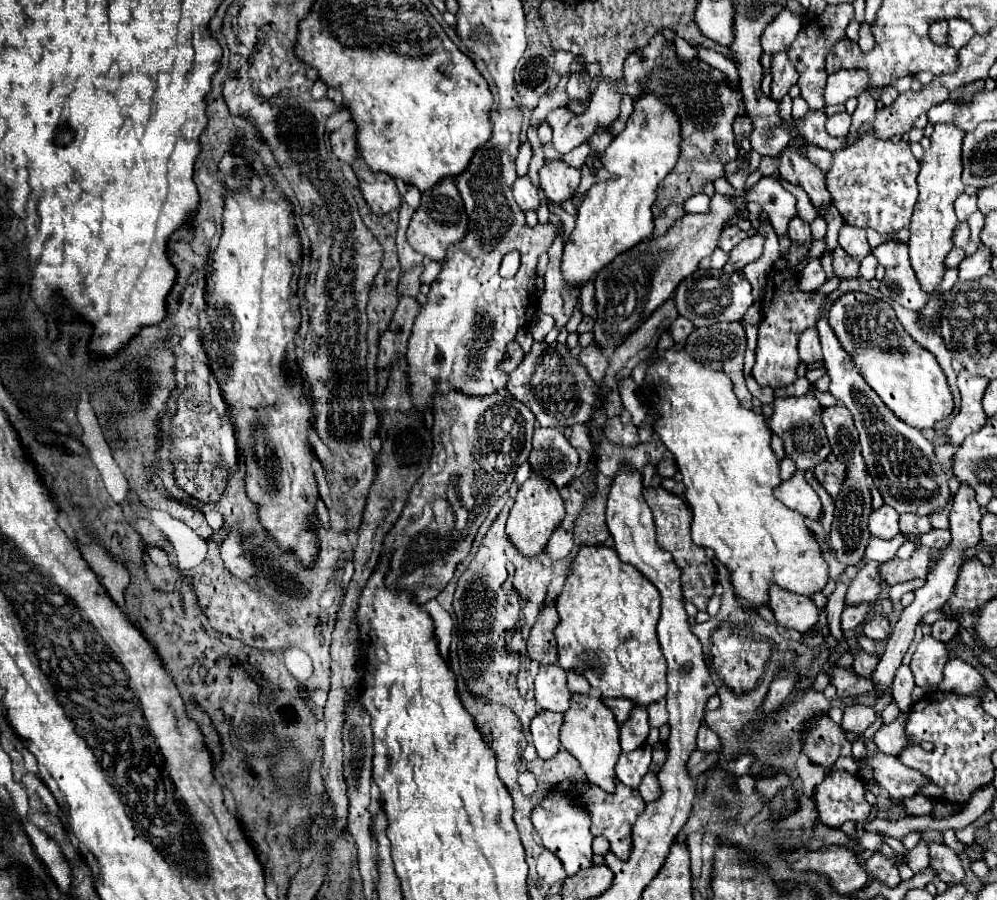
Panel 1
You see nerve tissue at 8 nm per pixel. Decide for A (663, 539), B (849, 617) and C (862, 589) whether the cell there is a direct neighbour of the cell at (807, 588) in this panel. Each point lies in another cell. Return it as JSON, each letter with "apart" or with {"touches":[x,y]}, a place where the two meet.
{"A":{"touches":[690,525]},"B":"apart","C":"apart"}

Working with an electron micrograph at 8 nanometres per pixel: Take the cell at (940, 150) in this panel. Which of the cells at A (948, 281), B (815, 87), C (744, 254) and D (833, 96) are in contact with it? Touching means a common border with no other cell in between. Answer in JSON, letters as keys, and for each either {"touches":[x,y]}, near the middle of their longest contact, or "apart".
{"A":{"touches":[939,284]},"B":"apart","C":"apart","D":"apart"}

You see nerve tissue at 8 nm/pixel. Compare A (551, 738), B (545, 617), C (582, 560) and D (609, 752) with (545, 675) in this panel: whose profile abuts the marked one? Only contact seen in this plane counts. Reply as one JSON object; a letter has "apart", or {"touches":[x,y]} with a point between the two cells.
{"A":{"touches":[551,711]},"B":{"touches":[549,665]},"C":{"touches":[561,667]},"D":{"touches":[570,703]}}

